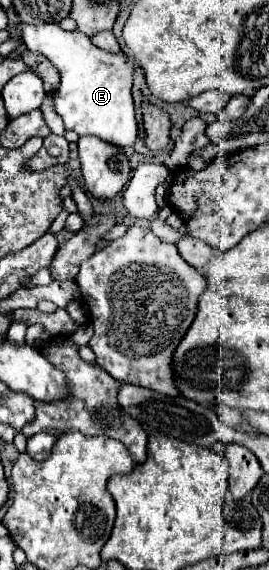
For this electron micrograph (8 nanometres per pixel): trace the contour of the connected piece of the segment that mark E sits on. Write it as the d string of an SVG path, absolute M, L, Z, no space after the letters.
M45 23L39 27L21 25L23 43L29 51L41 53L53 61L61 73L61 85L53 93L55 109L61 115L65 129L77 135L95 135L103 141L133 151L137 139L137 119L133 111L133 61L123 53L109 53L91 43L91 39L79 31L63 31L59 25Z

